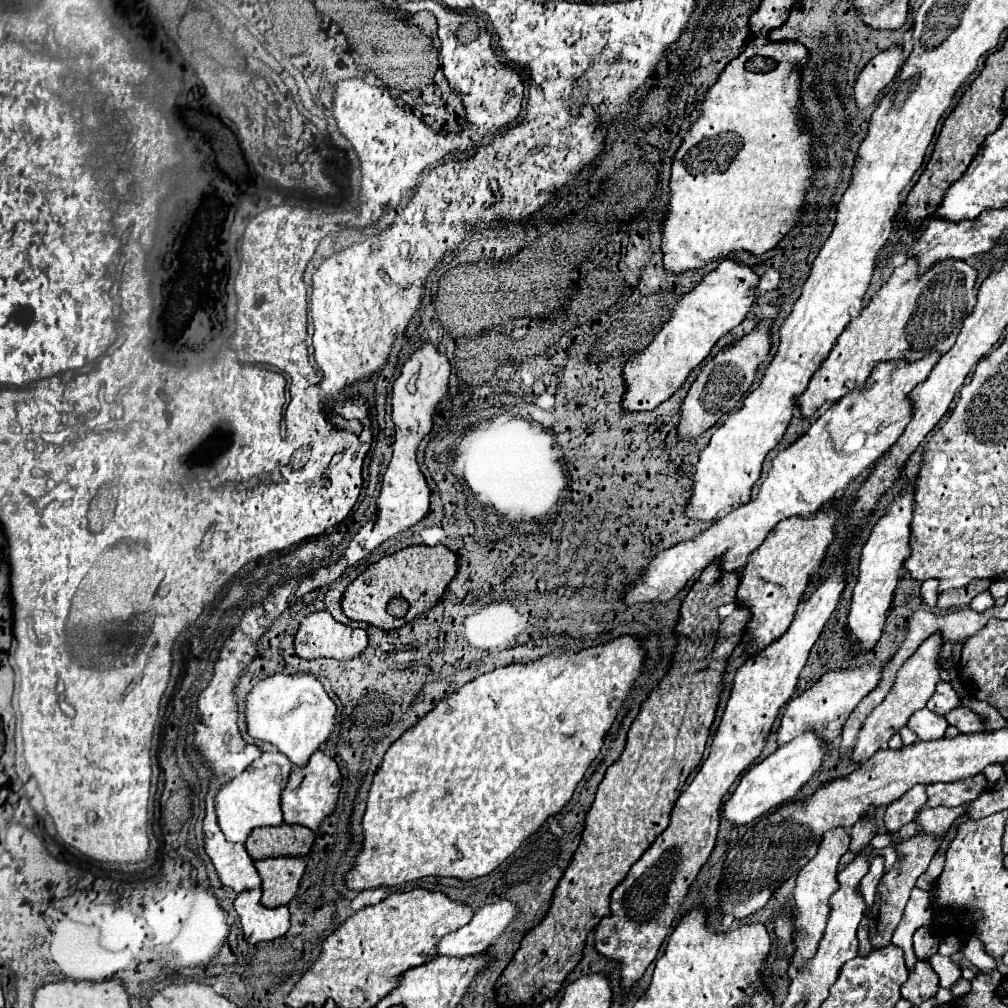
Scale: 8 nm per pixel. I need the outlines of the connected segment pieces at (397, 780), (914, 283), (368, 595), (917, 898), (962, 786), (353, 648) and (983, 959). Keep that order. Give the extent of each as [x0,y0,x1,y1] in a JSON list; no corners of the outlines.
[[344,637,644,891],[796,259,978,419],[342,545,456,631],[892,887,934,969],[926,773,990,807],[294,611,368,659],[961,937,997,972]]

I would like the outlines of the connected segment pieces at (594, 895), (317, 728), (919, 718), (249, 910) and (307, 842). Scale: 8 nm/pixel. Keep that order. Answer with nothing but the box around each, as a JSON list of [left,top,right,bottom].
[[498,563,750,1007],[246,673,336,767],[906,709,948,741],[234,889,290,945],[246,825,314,861]]

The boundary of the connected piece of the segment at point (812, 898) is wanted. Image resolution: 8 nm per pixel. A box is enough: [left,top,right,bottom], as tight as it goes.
[794,829,850,967]

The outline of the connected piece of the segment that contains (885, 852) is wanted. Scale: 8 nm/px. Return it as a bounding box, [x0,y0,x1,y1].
[870,849,896,873]

